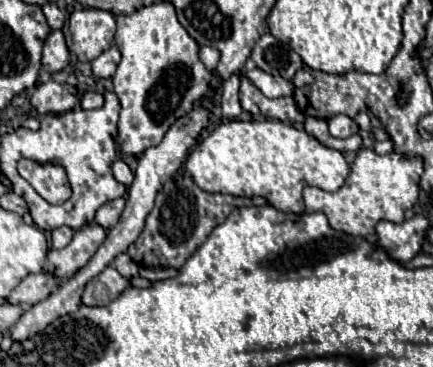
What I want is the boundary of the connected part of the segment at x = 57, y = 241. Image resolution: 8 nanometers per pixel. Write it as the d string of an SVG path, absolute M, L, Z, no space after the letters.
M62 226L62 228L56 228L54 232L52 232L52 248L64 248L64 246L68 246L68 242L72 240L72 228L68 228L68 226Z

